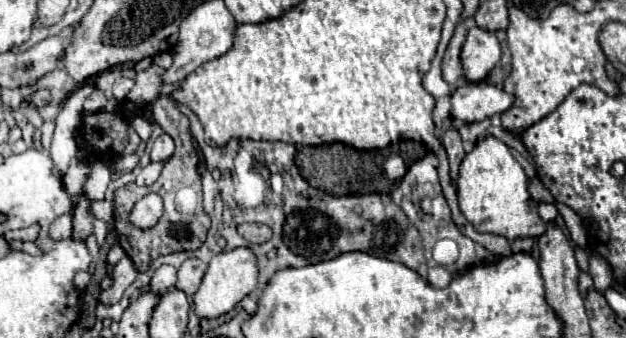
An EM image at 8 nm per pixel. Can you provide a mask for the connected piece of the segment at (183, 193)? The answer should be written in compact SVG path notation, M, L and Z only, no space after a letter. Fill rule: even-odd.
M159 96L153 102L151 108L153 108L155 122L167 134L171 134L171 138L175 142L175 154L165 162L157 184L153 184L151 188L139 188L137 184L125 184L123 188L115 190L115 232L117 232L117 240L119 240L121 248L125 250L125 254L133 260L133 264L139 272L149 270L151 260L155 260L157 256L173 254L173 252L189 252L189 250L201 248L205 238L207 238L207 230L211 226L211 218L207 216L207 212L203 208L201 176L197 171L199 154L195 150L193 138L187 130L189 128L187 118L179 112L179 108L167 96ZM145 190L157 192L163 198L165 212L153 228L141 230L141 228L137 228L129 222L129 212L131 212L133 204L137 202L137 196L145 196Z

